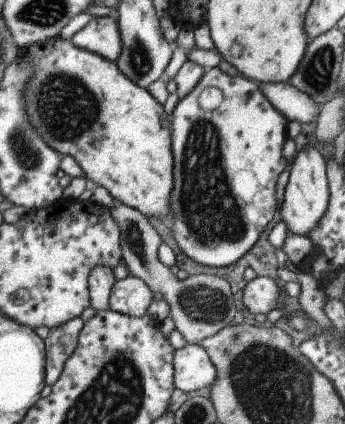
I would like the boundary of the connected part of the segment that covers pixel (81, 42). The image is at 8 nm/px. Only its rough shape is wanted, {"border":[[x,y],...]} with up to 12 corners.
{"border":[[117,16],[94,17],[71,42],[116,63]]}

